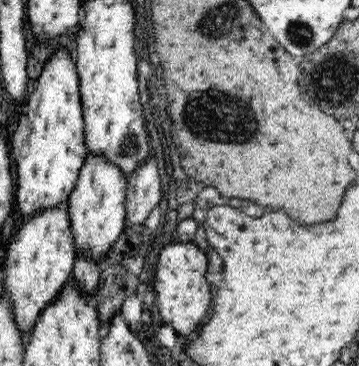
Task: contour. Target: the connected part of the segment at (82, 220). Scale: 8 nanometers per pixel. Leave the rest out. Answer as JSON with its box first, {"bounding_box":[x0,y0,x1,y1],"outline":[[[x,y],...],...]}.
{"bounding_box":[67,155,127,263],"outline":[[[87,155],[75,187],[67,201],[72,238],[75,243],[76,257],[88,255],[95,263],[104,260],[111,245],[119,239],[127,226],[125,209],[127,176],[111,164],[103,160],[103,156]]]}

